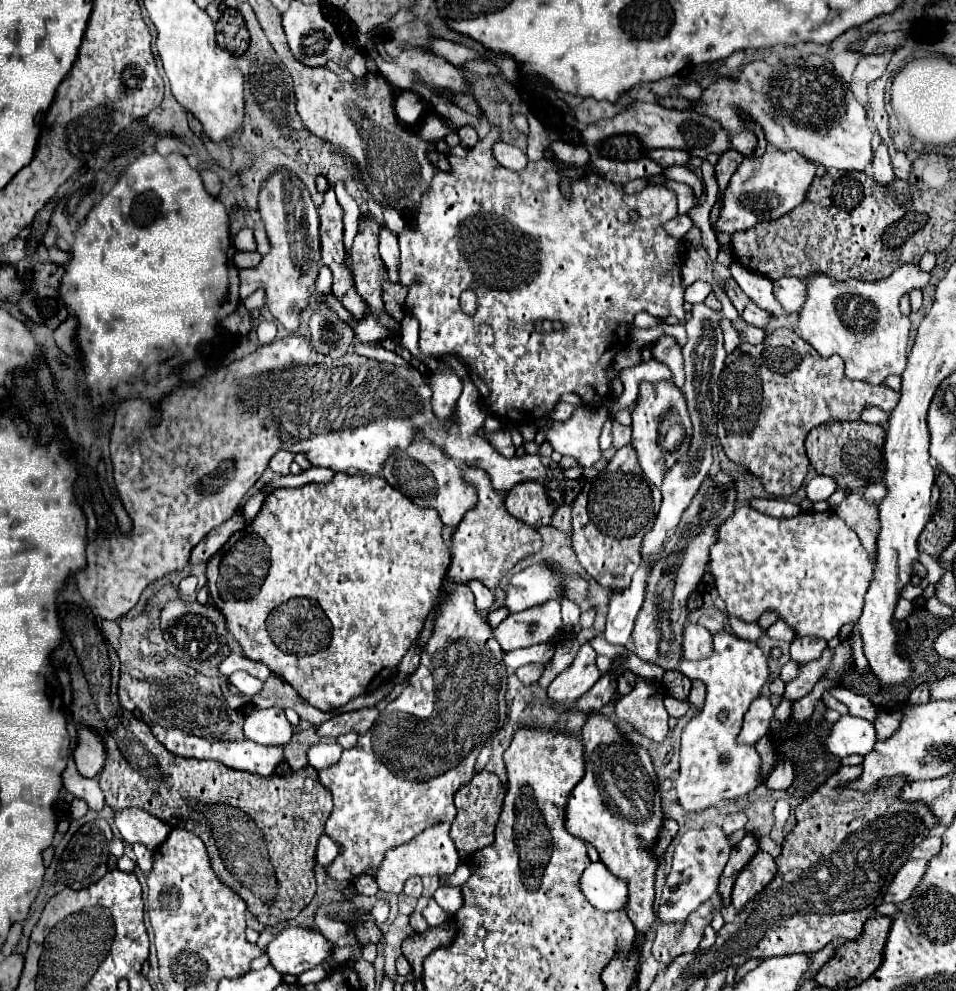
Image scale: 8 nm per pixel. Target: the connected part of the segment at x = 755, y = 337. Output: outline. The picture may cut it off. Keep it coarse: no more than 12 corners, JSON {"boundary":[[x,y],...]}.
{"boundary":[[737,319],[733,327],[741,327],[743,341],[759,345],[765,341],[765,331],[745,325]]}

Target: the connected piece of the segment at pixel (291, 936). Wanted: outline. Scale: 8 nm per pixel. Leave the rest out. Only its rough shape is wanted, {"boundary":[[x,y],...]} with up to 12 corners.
{"boundary":[[289,927],[269,943],[279,973],[339,963],[319,931]]}

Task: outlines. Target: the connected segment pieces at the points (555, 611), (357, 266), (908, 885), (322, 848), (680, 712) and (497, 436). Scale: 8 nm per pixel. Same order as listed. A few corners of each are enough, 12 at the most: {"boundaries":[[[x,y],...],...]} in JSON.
{"boundaries":[[[561,605],[511,613],[493,629],[503,651],[555,643]],[[359,217],[351,249],[355,289],[373,313],[383,309],[387,271],[381,225]],[[909,859],[891,881],[883,901],[911,897],[929,861]],[[321,835],[315,863],[329,865],[335,859],[335,843]],[[665,697],[665,709],[679,719],[687,713],[689,703]],[[507,429],[483,435],[503,457],[513,457],[515,447]]]}

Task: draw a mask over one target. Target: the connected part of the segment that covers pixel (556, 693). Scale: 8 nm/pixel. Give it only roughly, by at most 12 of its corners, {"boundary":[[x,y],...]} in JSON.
{"boundary":[[587,643],[547,687],[555,703],[573,703],[601,677]]}

